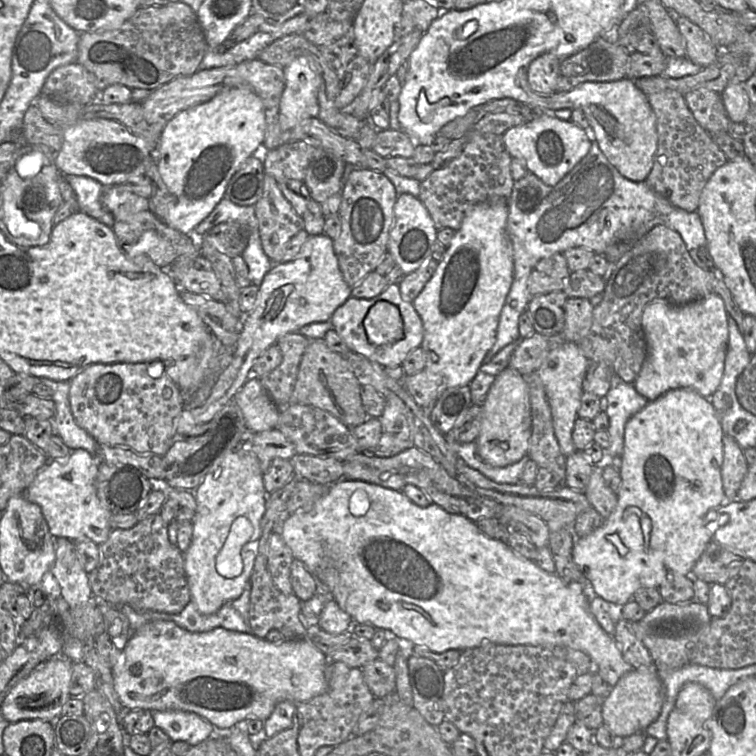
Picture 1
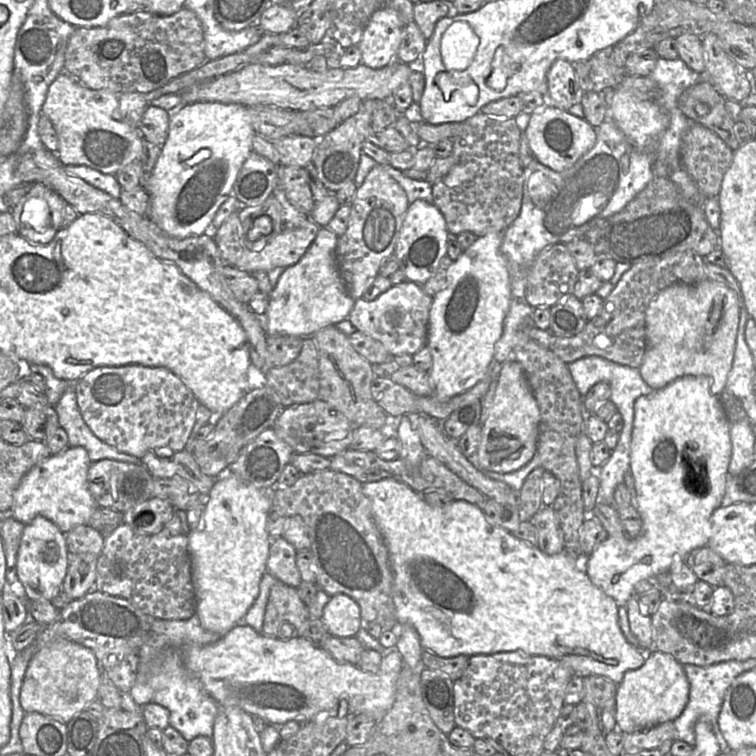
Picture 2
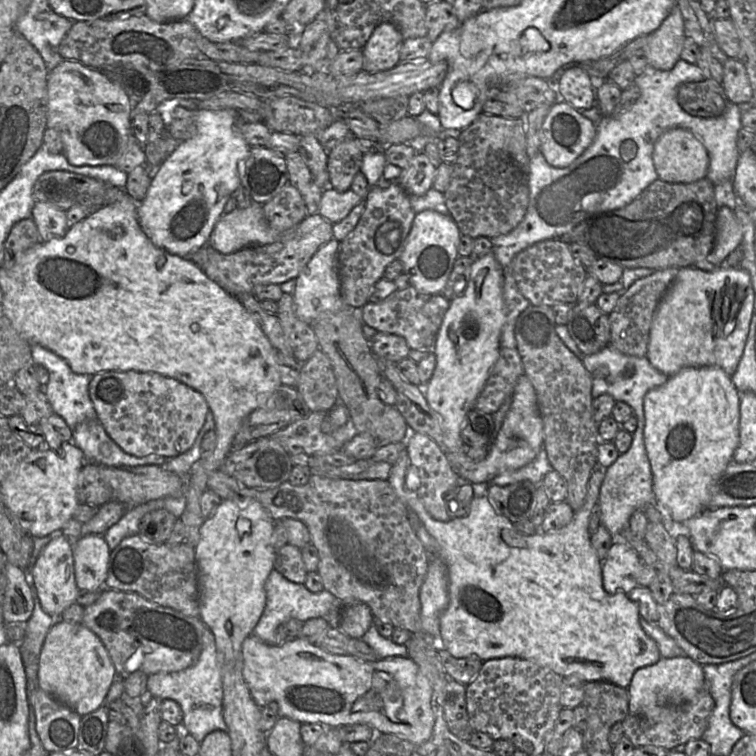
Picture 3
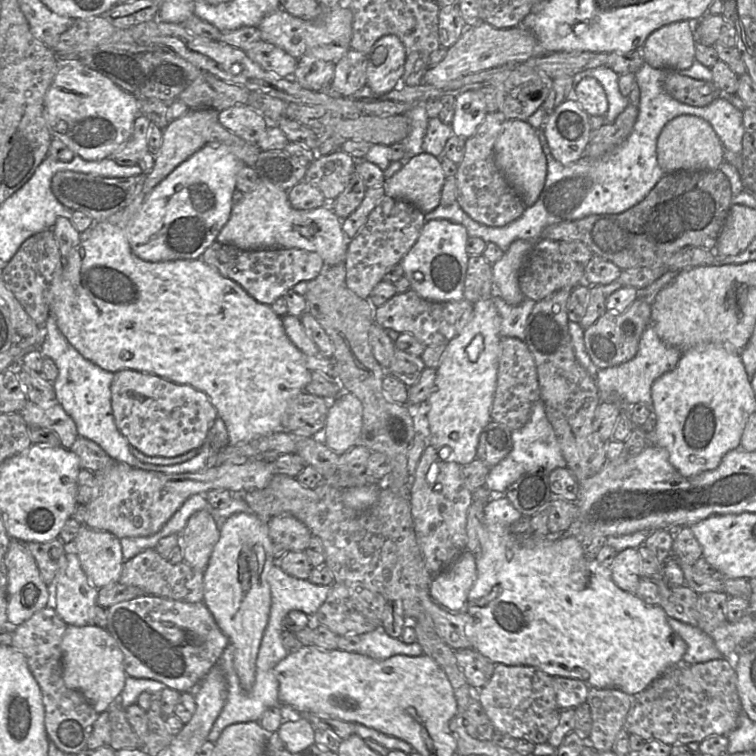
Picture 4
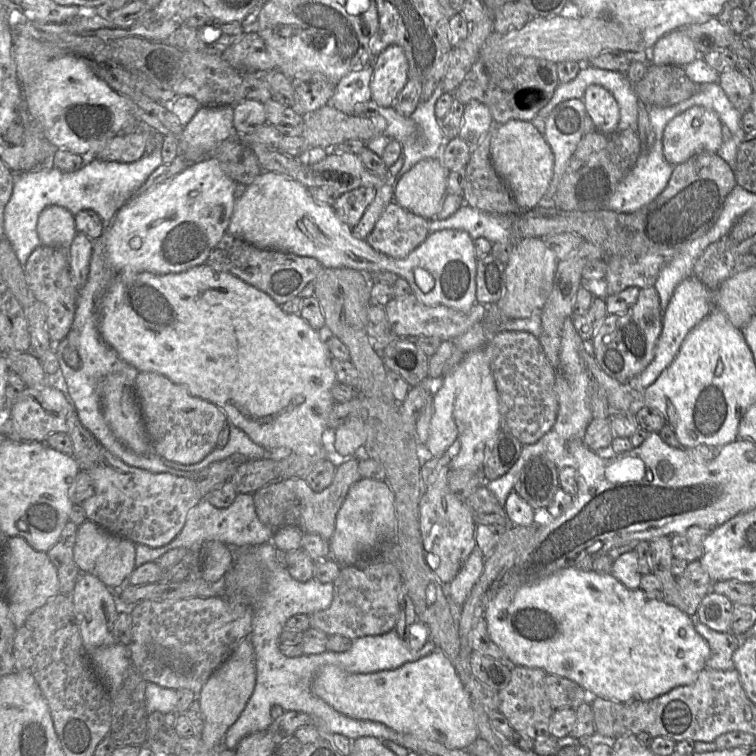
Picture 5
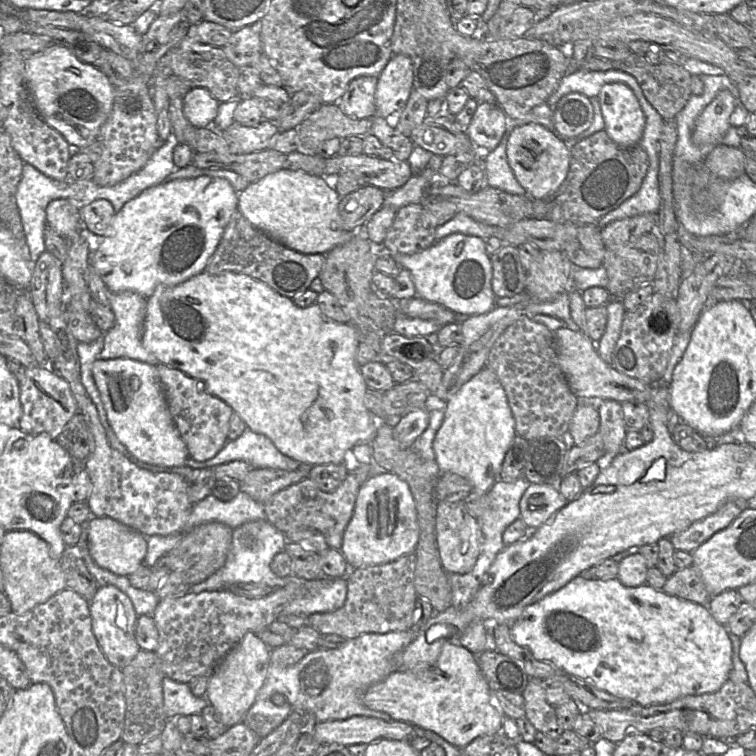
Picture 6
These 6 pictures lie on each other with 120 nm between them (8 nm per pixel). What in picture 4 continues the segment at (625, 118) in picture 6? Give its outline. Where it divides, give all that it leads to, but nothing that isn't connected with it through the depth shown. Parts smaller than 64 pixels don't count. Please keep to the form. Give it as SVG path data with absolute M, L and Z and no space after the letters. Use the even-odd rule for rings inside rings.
M583 78L575 85L573 87L573 98L588 115L604 117L608 110L606 93L594 78Z

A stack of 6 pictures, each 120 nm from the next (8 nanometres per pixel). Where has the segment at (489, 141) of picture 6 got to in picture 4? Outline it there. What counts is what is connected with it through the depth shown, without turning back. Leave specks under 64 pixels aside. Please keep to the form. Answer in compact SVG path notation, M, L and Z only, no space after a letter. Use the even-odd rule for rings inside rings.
M477 90L455 96L455 113L450 123L453 134L466 139L471 137L487 114L485 103Z

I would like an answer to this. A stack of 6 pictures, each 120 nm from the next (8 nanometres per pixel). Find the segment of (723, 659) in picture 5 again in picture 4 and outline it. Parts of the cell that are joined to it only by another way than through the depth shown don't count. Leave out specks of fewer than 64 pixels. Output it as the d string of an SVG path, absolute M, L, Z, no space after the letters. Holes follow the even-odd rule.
M669 617L668 622L687 644L682 663L699 664L725 659L724 655L717 649L712 637L703 630Z

